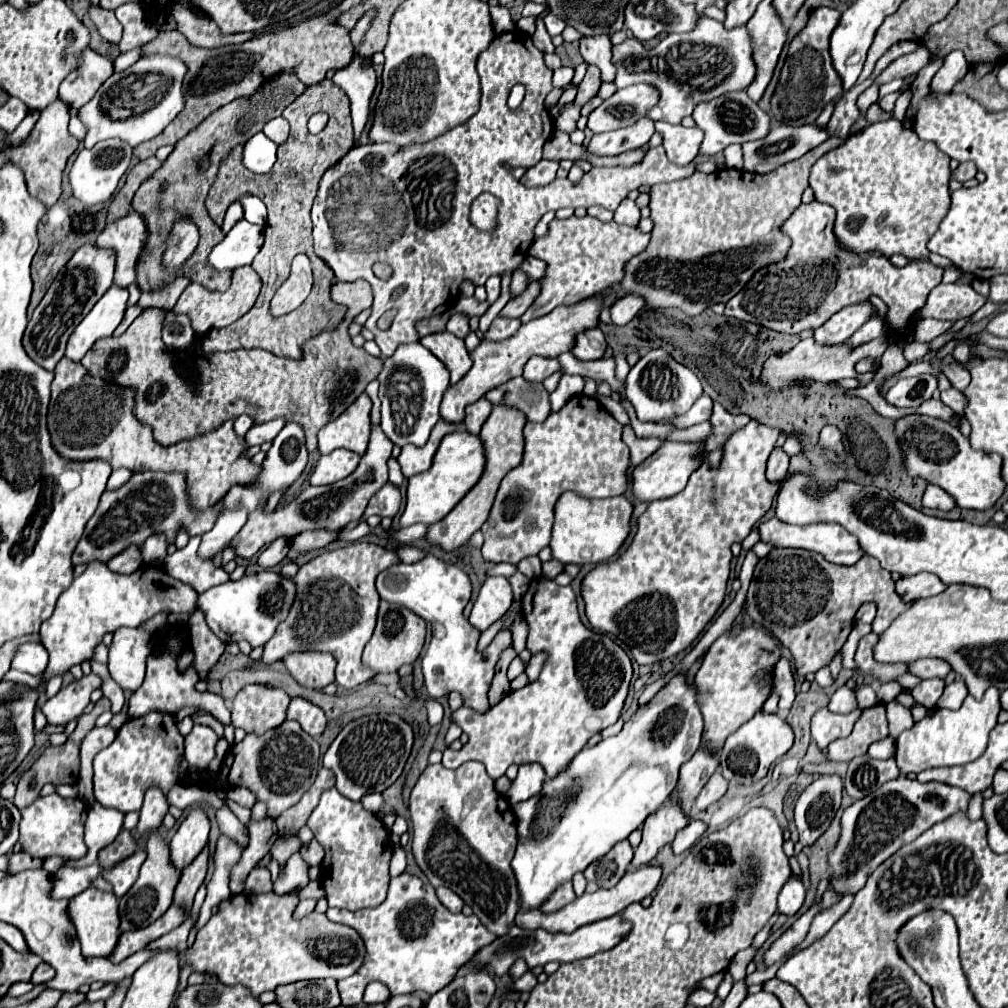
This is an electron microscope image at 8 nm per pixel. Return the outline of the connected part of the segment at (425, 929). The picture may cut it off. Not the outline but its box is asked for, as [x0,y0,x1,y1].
[327,873,495,1007]

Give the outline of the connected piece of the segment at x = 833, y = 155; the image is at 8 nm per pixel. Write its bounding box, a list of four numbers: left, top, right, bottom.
[811,121,949,259]

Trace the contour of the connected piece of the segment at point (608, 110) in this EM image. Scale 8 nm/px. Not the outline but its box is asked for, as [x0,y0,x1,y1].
[587,85,659,133]

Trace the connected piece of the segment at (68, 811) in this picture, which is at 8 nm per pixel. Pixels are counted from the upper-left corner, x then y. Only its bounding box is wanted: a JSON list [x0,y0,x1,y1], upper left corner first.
[19,793,87,859]

